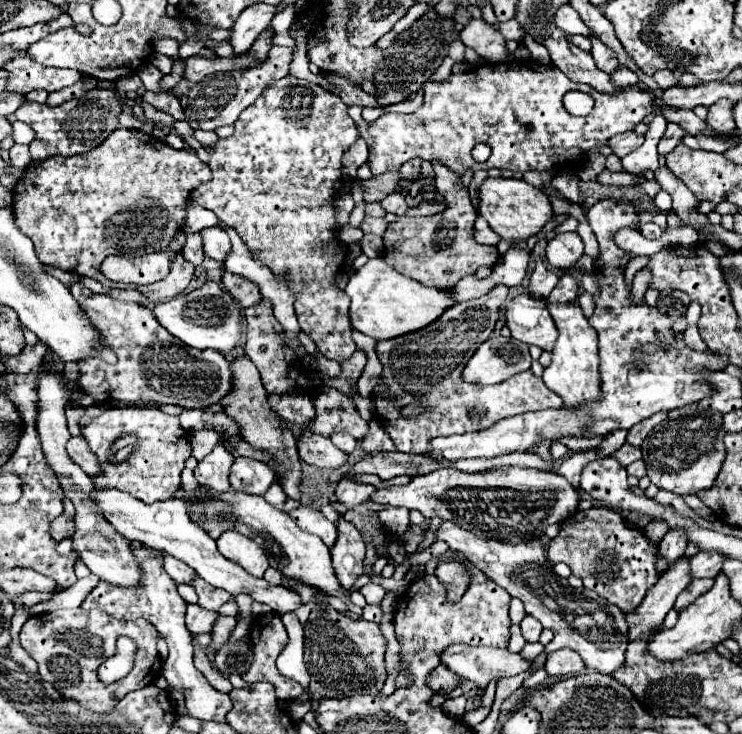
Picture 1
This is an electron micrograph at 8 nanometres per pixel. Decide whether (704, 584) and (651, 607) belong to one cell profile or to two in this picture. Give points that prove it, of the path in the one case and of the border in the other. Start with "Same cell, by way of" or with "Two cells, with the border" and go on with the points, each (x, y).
Two cells, with the border (674, 608), (677, 597), (687, 588), (687, 585), (689, 585), (689, 583), (691, 583), (691, 581), (694, 580)

